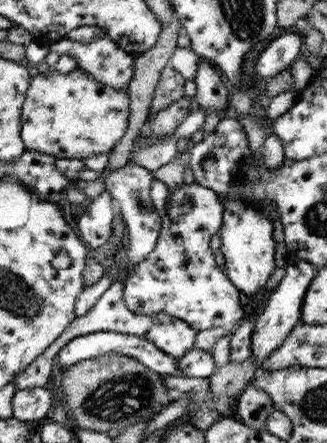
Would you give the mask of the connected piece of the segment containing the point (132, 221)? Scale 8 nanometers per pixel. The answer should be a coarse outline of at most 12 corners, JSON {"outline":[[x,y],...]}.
{"outline":[[133,164],[104,170],[104,190],[127,223],[125,263],[155,249],[162,217],[154,174]]}

